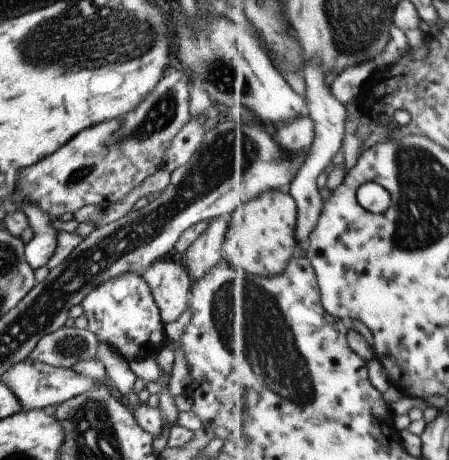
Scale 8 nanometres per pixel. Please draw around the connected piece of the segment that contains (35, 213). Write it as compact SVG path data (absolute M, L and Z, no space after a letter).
M35 203L23 204L20 209L28 219L33 232L31 241L23 245L23 255L26 264L34 271L44 266L55 251L55 231L50 227L50 217L46 216Z

